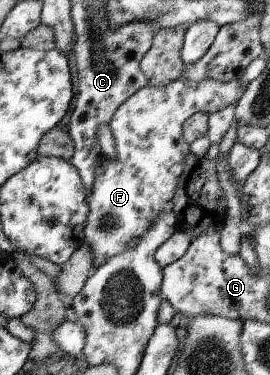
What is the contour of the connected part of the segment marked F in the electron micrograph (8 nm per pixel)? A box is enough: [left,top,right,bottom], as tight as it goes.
[84,78,245,270]

